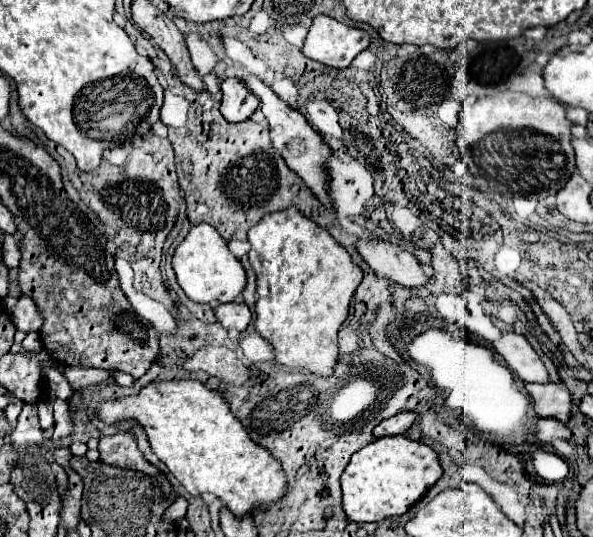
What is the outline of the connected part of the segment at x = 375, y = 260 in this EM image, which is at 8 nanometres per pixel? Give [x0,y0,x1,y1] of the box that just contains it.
[358,241,430,289]

